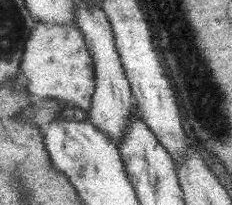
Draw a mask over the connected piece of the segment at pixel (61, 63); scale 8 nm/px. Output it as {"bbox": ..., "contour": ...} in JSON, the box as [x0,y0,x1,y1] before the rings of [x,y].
{"bbox":[21,23,96,111],"contour":[[[40,23],[33,31],[21,61],[21,73],[27,80],[29,94],[44,100],[60,99],[71,106],[89,111],[96,93],[96,65],[79,26]]]}

